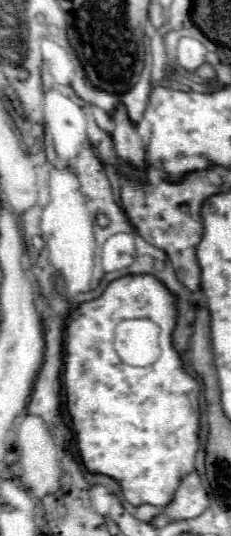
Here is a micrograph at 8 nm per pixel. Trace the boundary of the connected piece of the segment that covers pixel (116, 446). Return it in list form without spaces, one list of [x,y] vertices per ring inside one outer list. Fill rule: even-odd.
[[[128,274],[108,284],[104,294],[92,302],[80,304],[68,320],[64,340],[64,388],[66,406],[76,432],[78,452],[88,472],[104,474],[118,482],[124,498],[132,504],[166,506],[172,500],[174,488],[178,488],[182,476],[194,470],[196,452],[200,448],[200,410],[198,394],[200,386],[184,366],[182,358],[172,344],[172,332],[176,328],[178,306],[176,296],[150,274]],[[126,318],[148,318],[156,322],[160,330],[162,356],[146,368],[134,368],[124,364],[114,350],[114,328]]]

